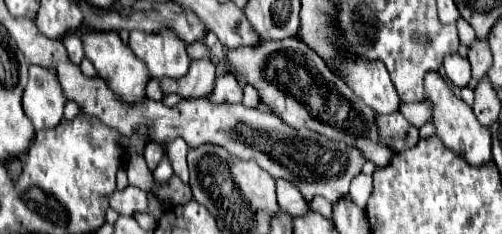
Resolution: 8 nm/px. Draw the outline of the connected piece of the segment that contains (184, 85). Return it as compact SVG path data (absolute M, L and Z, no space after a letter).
M191 62L185 78L177 82L161 82L163 96L179 94L181 98L205 98L213 92L215 66L213 62Z

